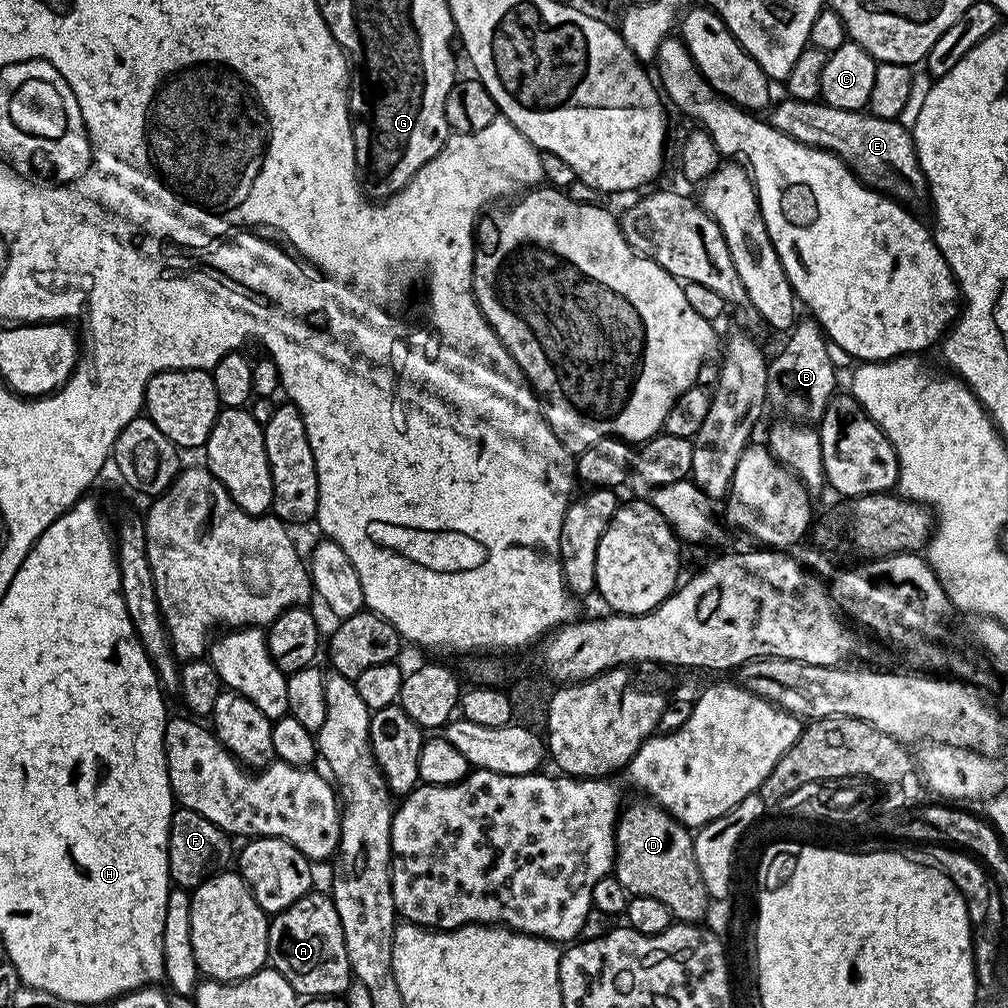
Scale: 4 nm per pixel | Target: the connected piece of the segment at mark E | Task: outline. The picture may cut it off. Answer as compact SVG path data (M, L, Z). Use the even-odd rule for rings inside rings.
M791 98L773 103L767 109L766 119L774 130L794 138L811 148L824 148L843 160L852 173L865 184L885 196L900 201L909 209L916 210L920 203L929 199L928 183L922 166L918 162L916 144L909 129L902 127L898 120L878 118L867 110L847 112L838 110L820 100L802 102Z

